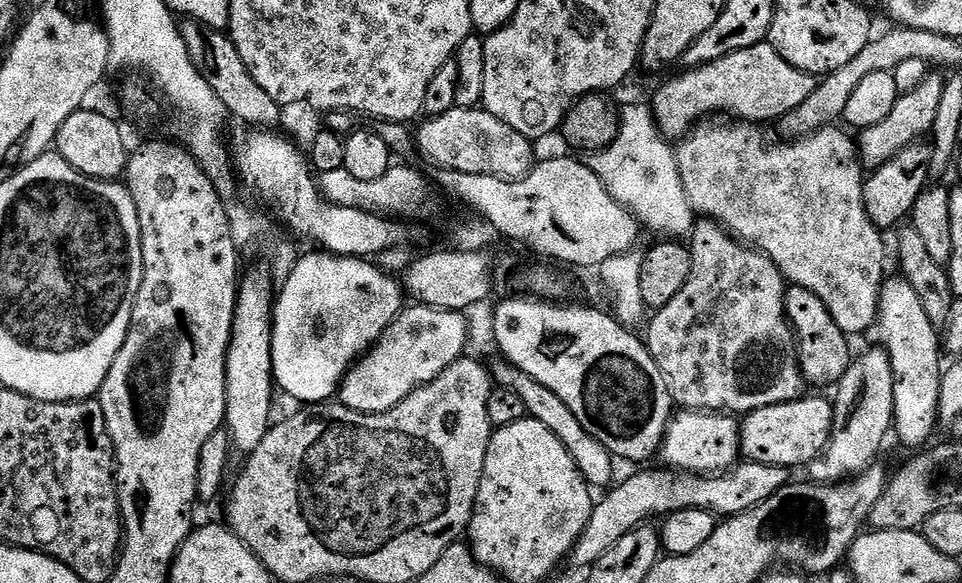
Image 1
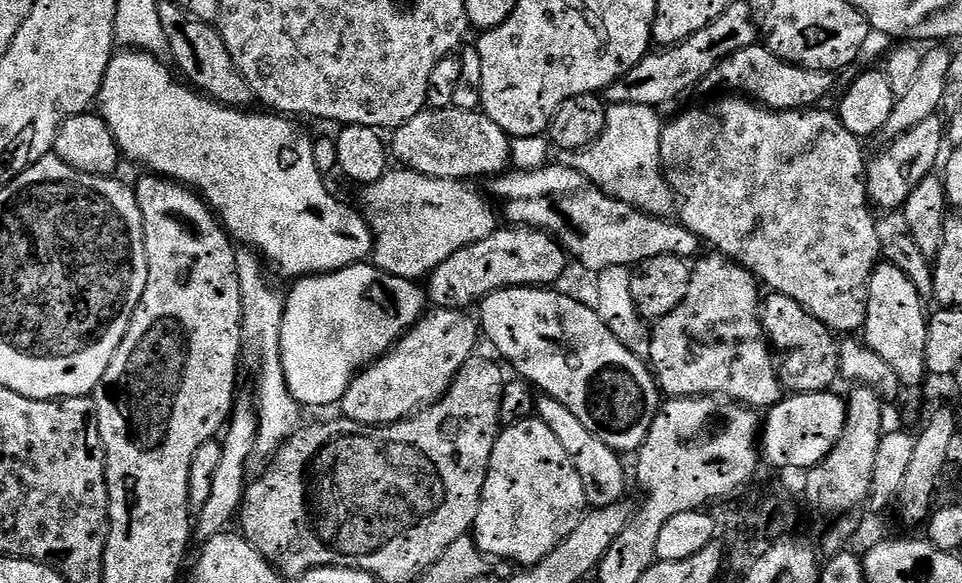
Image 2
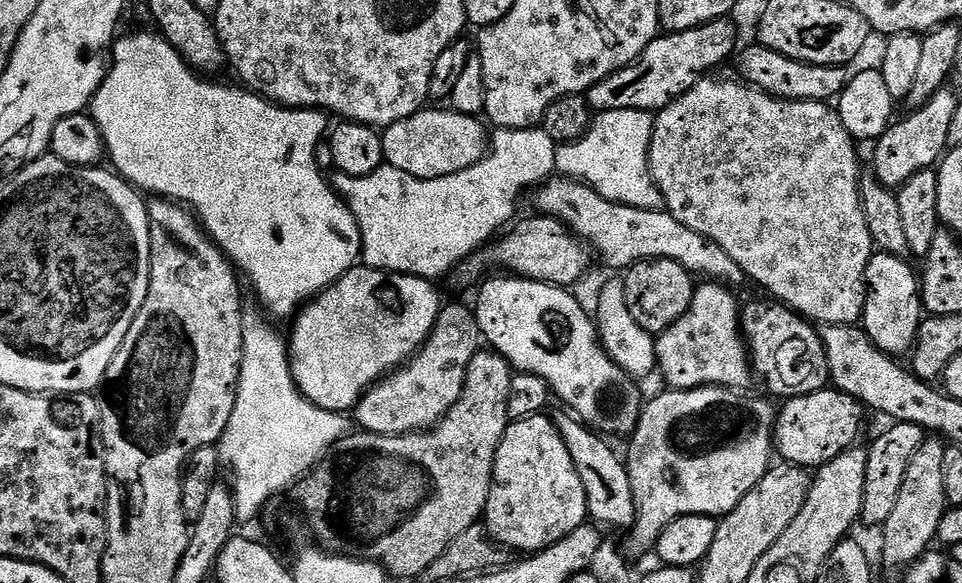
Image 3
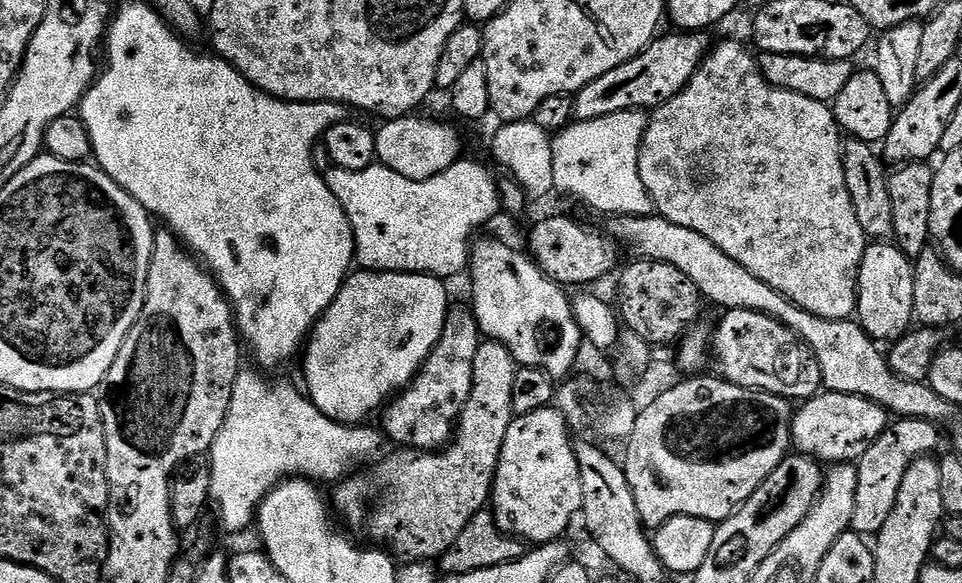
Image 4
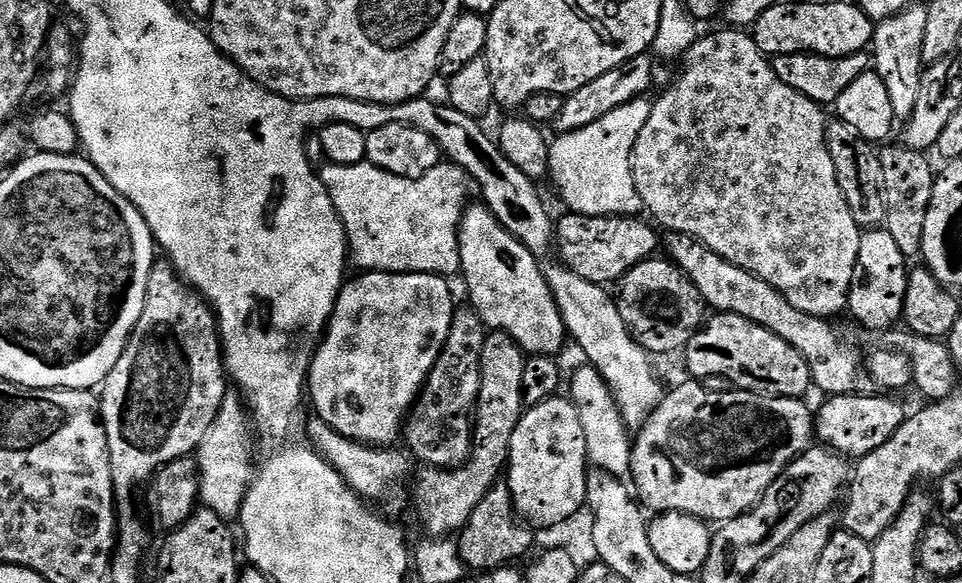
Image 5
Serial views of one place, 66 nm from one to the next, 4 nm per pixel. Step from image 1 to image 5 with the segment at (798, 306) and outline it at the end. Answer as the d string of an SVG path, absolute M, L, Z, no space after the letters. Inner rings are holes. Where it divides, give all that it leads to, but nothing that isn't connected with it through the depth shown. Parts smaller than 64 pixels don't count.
M722 312L713 317L683 349L689 377L704 382L707 376L721 376L732 383L729 385L745 392L757 392L759 396L807 397L808 388L810 392L813 387L810 366L790 342L766 330L766 326L758 326L758 322L738 314Z

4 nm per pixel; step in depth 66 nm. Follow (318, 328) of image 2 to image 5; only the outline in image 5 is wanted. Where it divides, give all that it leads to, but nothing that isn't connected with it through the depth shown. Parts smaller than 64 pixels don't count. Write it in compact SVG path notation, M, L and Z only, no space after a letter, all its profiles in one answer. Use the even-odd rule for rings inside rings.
M364 272L347 281L341 288L336 305L328 319L328 327L324 330L324 339L316 350L316 356L312 359L312 365L308 368L308 383L306 385L310 404L316 407L315 415L326 426L330 426L338 434L346 438L358 441L359 444L371 444L373 446L392 446L401 439L402 429L406 423L406 417L412 411L417 400L420 399L420 391L428 380L430 370L434 370L434 362L438 362L438 354L442 354L442 346L446 346L446 338L450 334L450 322L454 311L452 304L452 288L447 279L434 274L422 274L421 272Z

